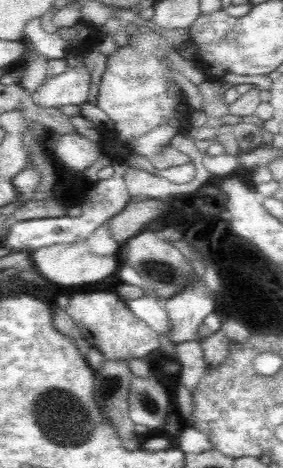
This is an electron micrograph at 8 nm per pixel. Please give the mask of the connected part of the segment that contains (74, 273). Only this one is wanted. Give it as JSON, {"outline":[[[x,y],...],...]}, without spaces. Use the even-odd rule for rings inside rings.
{"outline":[[[86,240],[46,246],[30,252],[30,256],[32,256],[36,270],[58,285],[84,285],[84,283],[102,281],[105,277],[112,275],[120,264],[117,255],[100,256],[90,252]]]}

